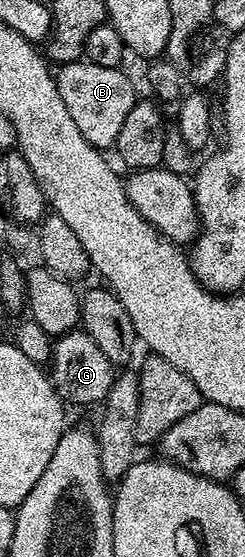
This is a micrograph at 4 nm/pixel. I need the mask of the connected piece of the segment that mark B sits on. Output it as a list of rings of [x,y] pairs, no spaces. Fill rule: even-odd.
[[[90,62],[64,64],[58,69],[55,85],[69,110],[73,122],[77,122],[77,130],[85,134],[93,147],[107,150],[112,147],[121,134],[121,125],[129,118],[129,110],[137,103],[135,88],[129,77],[123,73],[122,67],[106,68]]]

